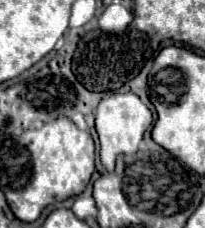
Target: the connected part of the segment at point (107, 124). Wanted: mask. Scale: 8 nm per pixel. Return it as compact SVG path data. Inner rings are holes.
M124 92L124 94L110 94L100 100L96 108L96 130L100 138L100 160L105 172L116 172L116 160L118 156L132 156L138 152L138 144L146 132L148 126L152 126L154 116L150 108L134 94L134 92Z

